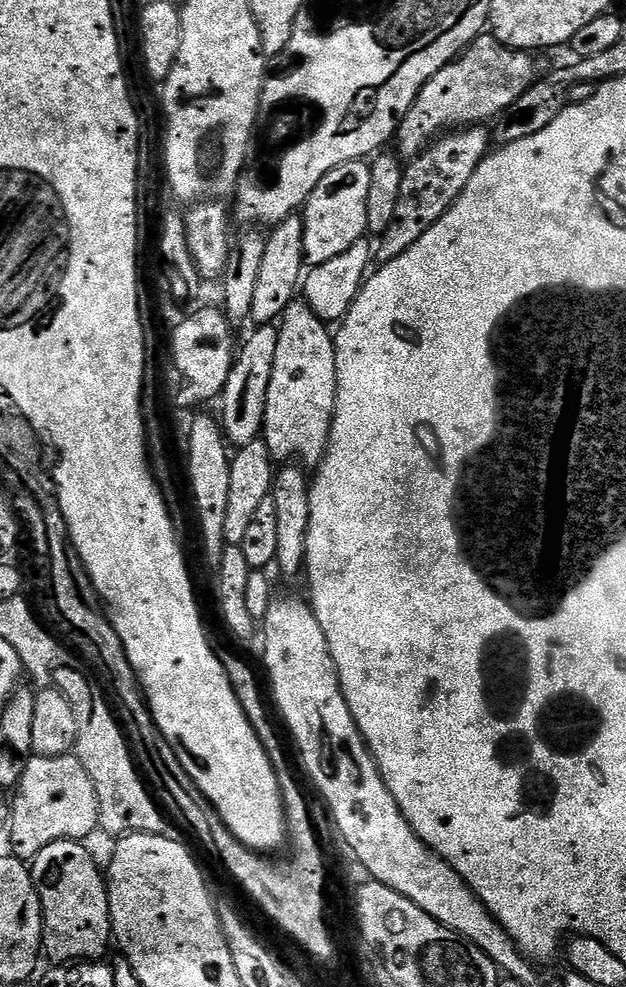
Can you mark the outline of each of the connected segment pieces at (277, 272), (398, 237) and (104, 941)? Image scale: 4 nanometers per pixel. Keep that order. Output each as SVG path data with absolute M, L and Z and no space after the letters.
M299 215L286 217L267 233L266 255L262 257L262 267L258 273L258 283L254 289L252 320L257 325L268 326L280 317L297 299L302 277L306 272L304 262L304 221Z
M469 126L441 135L405 167L402 194L398 194L394 222L390 222L378 240L378 256L381 261L387 262L398 258L398 254L406 254L406 250L410 250L410 246L414 246L414 242L418 242L418 238L422 238L422 234L426 234L426 230L430 230L430 226L434 226L434 222L438 222L438 218L450 210L462 190L466 190L466 182L474 178L474 170L478 170L490 151L486 129L484 126Z
M59 840L41 850L30 864L44 915L43 951L47 955L49 952L56 962L95 961L103 957L100 955L107 950L108 940L110 944L113 939L106 876L101 865L100 868L96 865L95 858L84 847L85 845L78 840Z

